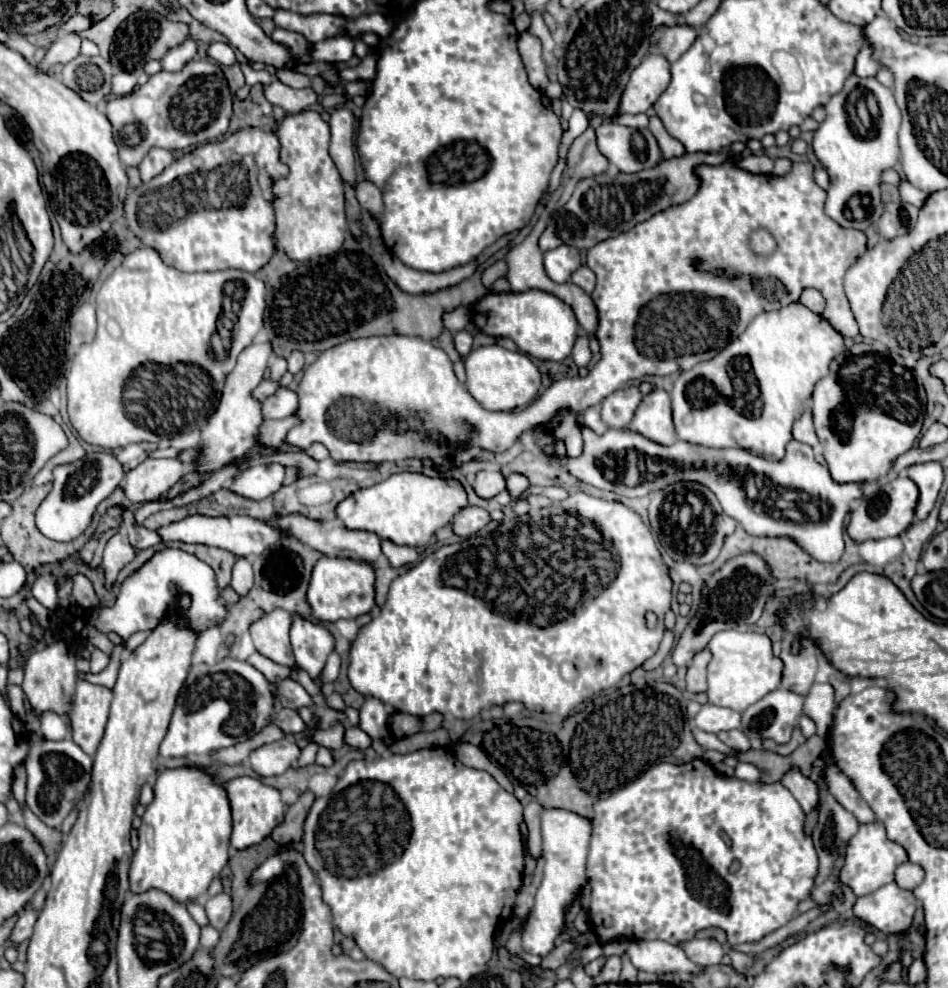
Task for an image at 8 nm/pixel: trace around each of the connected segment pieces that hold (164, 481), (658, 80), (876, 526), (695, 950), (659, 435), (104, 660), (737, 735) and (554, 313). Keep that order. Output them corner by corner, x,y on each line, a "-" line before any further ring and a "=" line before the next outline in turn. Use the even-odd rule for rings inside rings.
147,458
123,478
123,490
129,502
157,500
163,492
175,486
185,474
181,460
=
651,52
643,62
631,72
629,84
621,98
621,114
639,114
645,112
671,82
671,64
663,54
=
895,476
895,478
881,480
879,484
875,484
875,490
871,490
867,494
867,498
861,500
861,504
851,512
851,522
847,526
847,534
855,542
865,542
869,538
879,540
879,538
887,538
887,536
899,536
913,522
917,500
919,500
919,488
915,486
915,482
911,482
911,478
=
705,938
705,940
689,940
683,946
683,952
687,954
687,958
691,958
691,962
699,964
699,966
711,966
711,964
719,964
725,950
723,946
713,940
713,938
=
655,388
651,394
643,396
639,408
629,426
631,432
643,434
645,438
671,446
677,440
673,420
671,420
671,402
665,390
=
95,650
93,652
93,660
91,660
91,672
93,674
99,674
107,664
109,664
109,656
103,654
101,650
=
719,732
717,736
721,742
725,742
733,750
739,750
739,752
751,750
751,742
743,732
=
543,290
527,292
507,292
507,294
487,294
471,308
471,320
481,332
495,338
511,338
521,352
535,356
539,360
563,360
571,354
577,340
577,318
563,300
547,294

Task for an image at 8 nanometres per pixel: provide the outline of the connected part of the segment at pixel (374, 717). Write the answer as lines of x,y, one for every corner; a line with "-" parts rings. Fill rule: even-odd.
367,698
365,704
359,710
359,716
361,716
359,728
365,730
371,738
383,738
383,736
387,736
387,732
389,732
387,712
385,712
385,706
383,706
381,700

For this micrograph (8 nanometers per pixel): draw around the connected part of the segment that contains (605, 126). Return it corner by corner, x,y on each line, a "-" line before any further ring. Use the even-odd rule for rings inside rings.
603,122
597,126
597,144
611,164
629,174
653,168
663,158
655,136
647,128

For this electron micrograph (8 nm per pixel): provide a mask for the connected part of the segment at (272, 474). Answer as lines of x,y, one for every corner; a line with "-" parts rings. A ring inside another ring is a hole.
255,464
241,476
235,476
229,488
245,498
263,500
283,486
283,478
285,468
281,464

